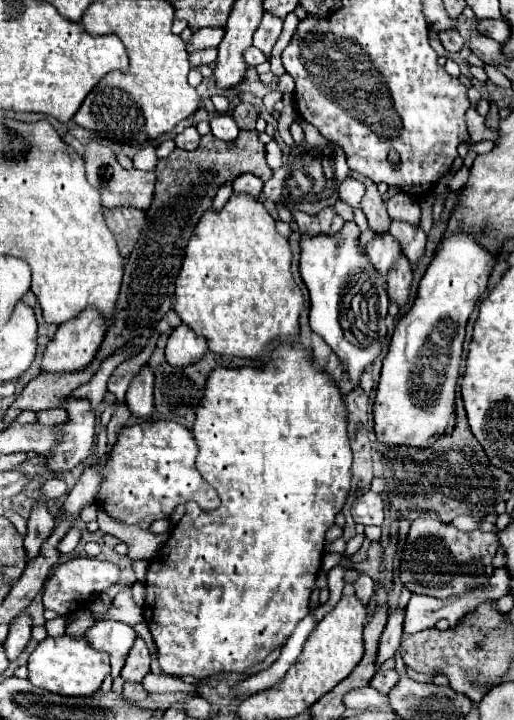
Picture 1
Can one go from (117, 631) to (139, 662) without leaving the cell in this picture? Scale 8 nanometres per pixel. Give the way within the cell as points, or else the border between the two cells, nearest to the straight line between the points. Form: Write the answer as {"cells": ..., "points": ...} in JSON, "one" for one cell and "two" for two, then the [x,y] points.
{"cells":"two","points":[[120,675],[126,659],[129,657],[129,652],[138,637]]}

